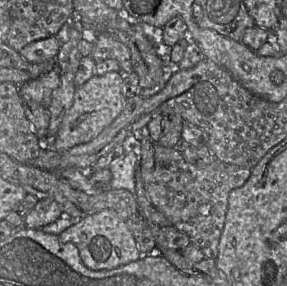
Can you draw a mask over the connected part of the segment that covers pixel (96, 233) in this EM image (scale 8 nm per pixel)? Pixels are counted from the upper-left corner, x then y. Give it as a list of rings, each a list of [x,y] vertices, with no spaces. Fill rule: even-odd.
[[[105,209],[86,216],[58,236],[62,243],[71,242],[78,248],[83,264],[91,270],[111,270],[141,257],[137,243],[125,219],[112,209]]]

